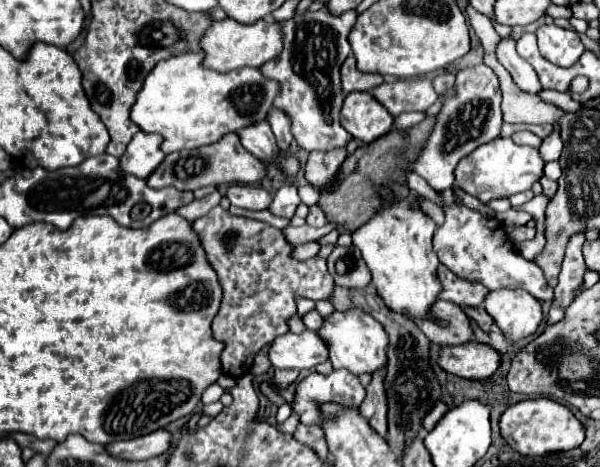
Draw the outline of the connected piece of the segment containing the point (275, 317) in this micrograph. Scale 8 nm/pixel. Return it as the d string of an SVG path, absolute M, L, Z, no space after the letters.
M216 205L208 215L196 219L192 229L198 233L206 251L206 259L218 275L222 285L222 303L212 321L212 335L224 343L220 353L222 373L228 377L242 377L250 371L254 355L274 341L274 337L288 333L288 319L296 313L296 295L312 301L328 299L332 295L334 279L328 272L326 259L310 259L298 263L290 257L292 245L280 229L268 223L236 217Z

